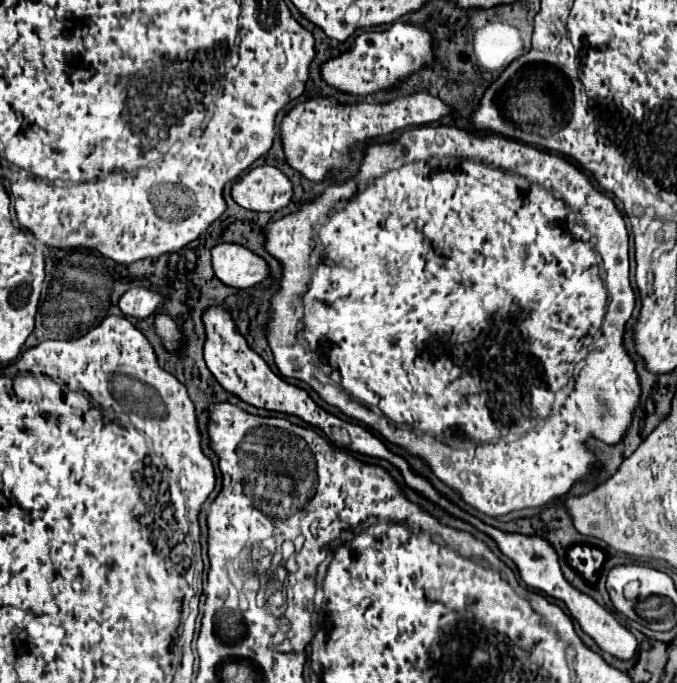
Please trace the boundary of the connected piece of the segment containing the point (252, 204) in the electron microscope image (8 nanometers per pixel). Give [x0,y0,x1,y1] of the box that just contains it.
[232,167,292,211]

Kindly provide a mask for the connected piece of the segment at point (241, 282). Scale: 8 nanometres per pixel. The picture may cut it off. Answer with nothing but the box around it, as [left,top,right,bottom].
[212,243,268,289]

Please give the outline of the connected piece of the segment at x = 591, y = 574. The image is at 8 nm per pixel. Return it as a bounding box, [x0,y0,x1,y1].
[568,545,606,583]

